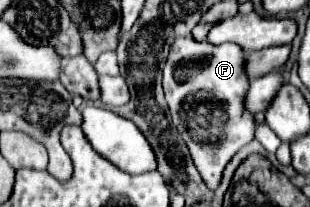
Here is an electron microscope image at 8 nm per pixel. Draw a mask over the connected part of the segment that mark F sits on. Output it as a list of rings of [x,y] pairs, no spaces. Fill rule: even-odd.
[[[178,37],[164,65],[162,85],[166,103],[170,107],[172,123],[188,145],[194,165],[210,191],[216,191],[222,171],[240,147],[254,139],[254,115],[244,107],[244,97],[250,87],[246,75],[246,53],[236,43],[212,45],[208,41],[194,41],[192,37]],[[218,99],[220,109],[184,109],[184,101]]]

